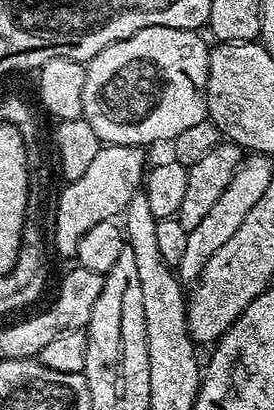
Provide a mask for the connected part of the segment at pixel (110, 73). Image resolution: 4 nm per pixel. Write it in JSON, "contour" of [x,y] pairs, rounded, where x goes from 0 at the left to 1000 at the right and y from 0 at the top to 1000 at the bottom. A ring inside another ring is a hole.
{"contour":[[[526,68],[394,117],[310,154],[307,244],[299,285],[336,302],[361,349],[409,356],[544,359],[544,346],[617,349],[657,322],[755,295],[752,207],[759,205],[759,146],[766,112],[715,73]]]}

